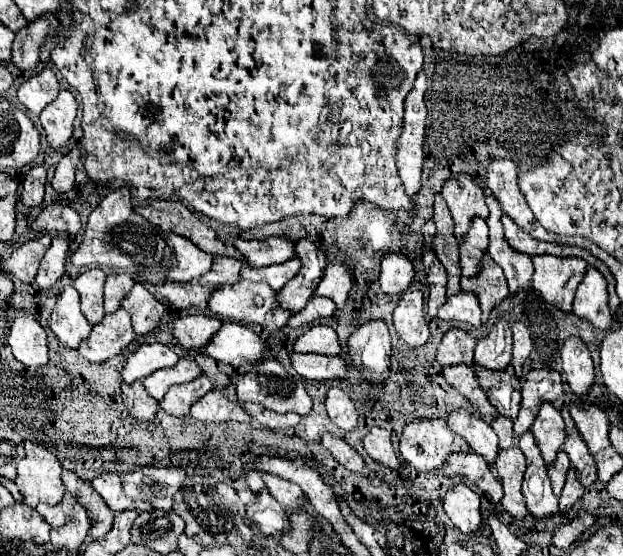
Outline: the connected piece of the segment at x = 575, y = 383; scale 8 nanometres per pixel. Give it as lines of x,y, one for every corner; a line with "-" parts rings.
567,337
561,347
563,371
567,375
567,383
575,395
585,395
595,379
593,375
593,359
581,337

